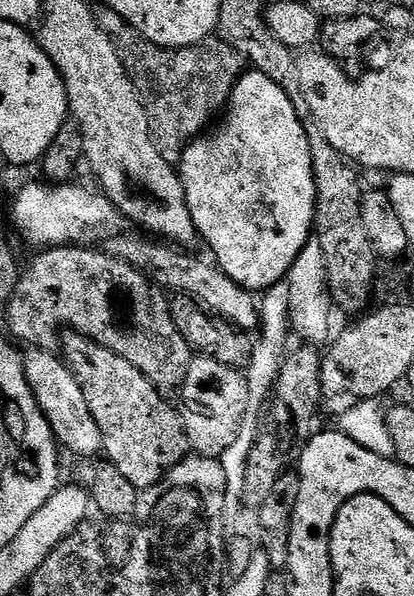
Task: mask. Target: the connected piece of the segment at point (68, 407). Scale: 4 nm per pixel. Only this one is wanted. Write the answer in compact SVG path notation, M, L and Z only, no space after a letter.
M33 347L23 357L25 378L33 392L37 405L45 413L47 423L51 427L58 446L77 457L93 457L102 452L101 432L95 423L95 415L91 415L91 407L87 407L87 399L83 396L83 387L75 383L75 375L66 367L64 360L56 352L44 353L41 347Z

